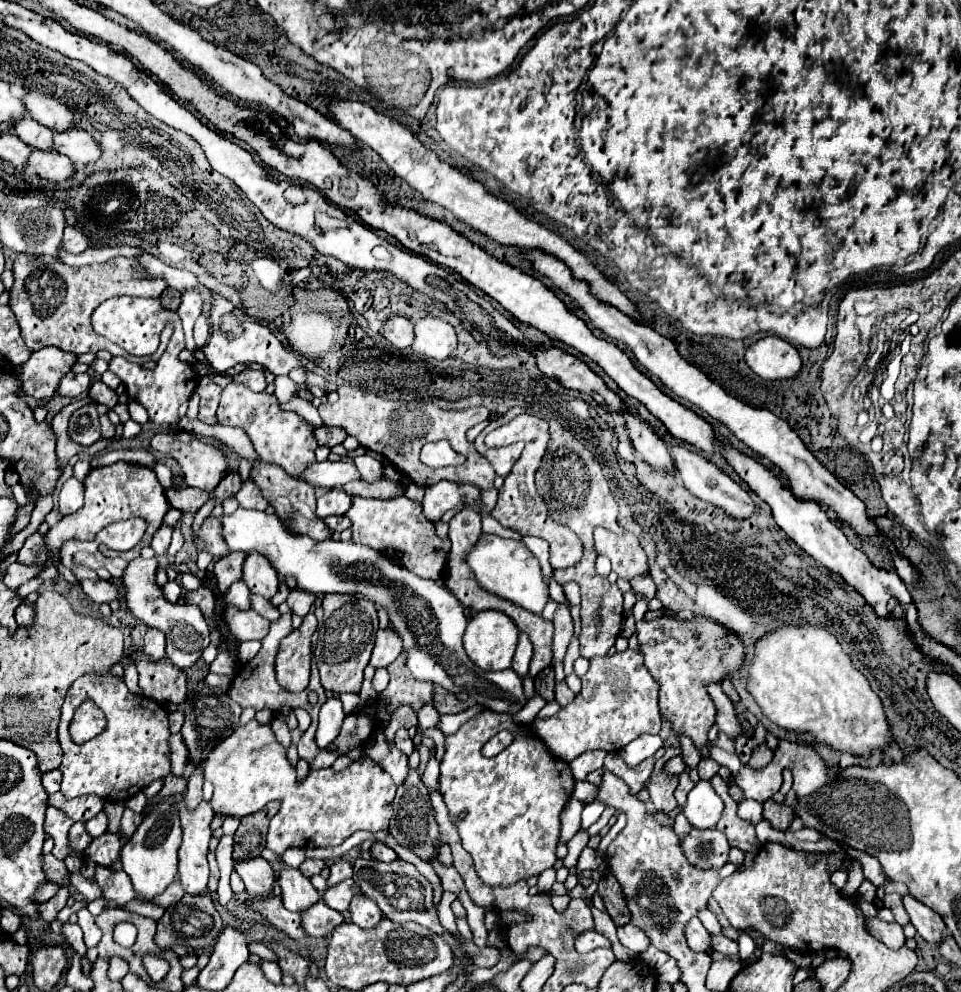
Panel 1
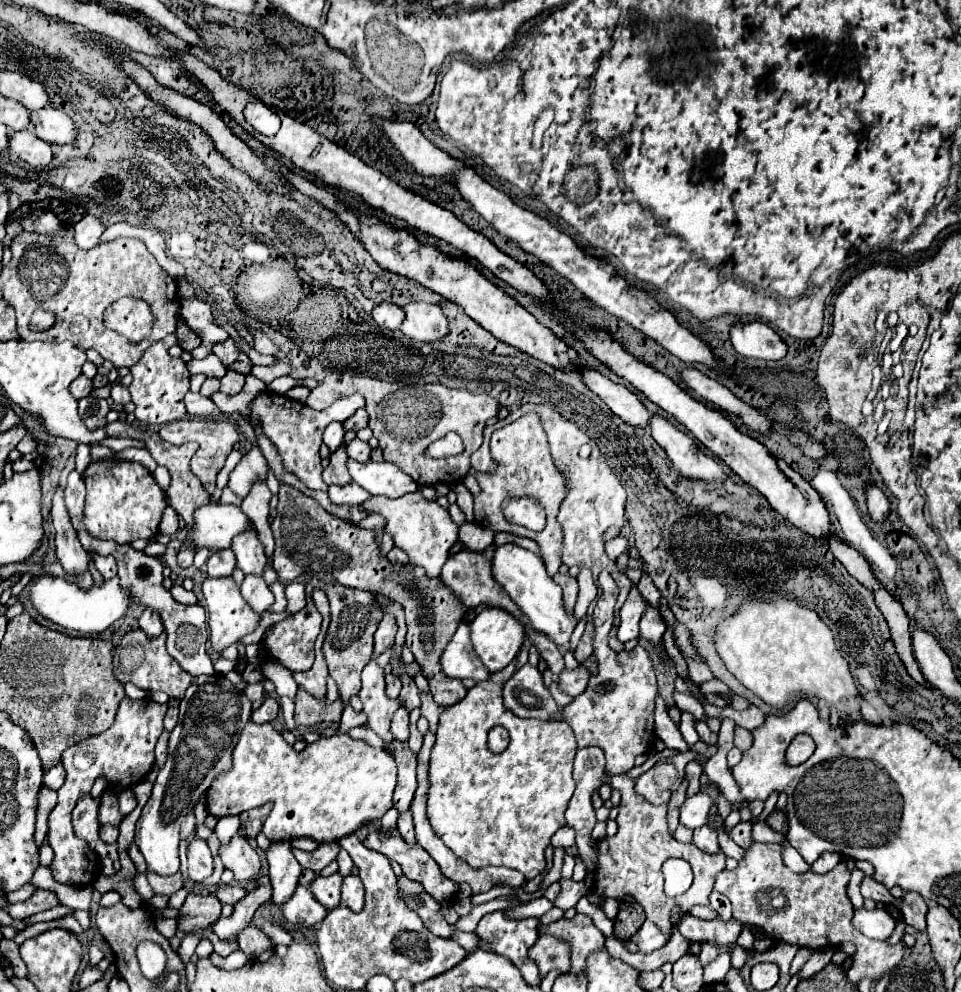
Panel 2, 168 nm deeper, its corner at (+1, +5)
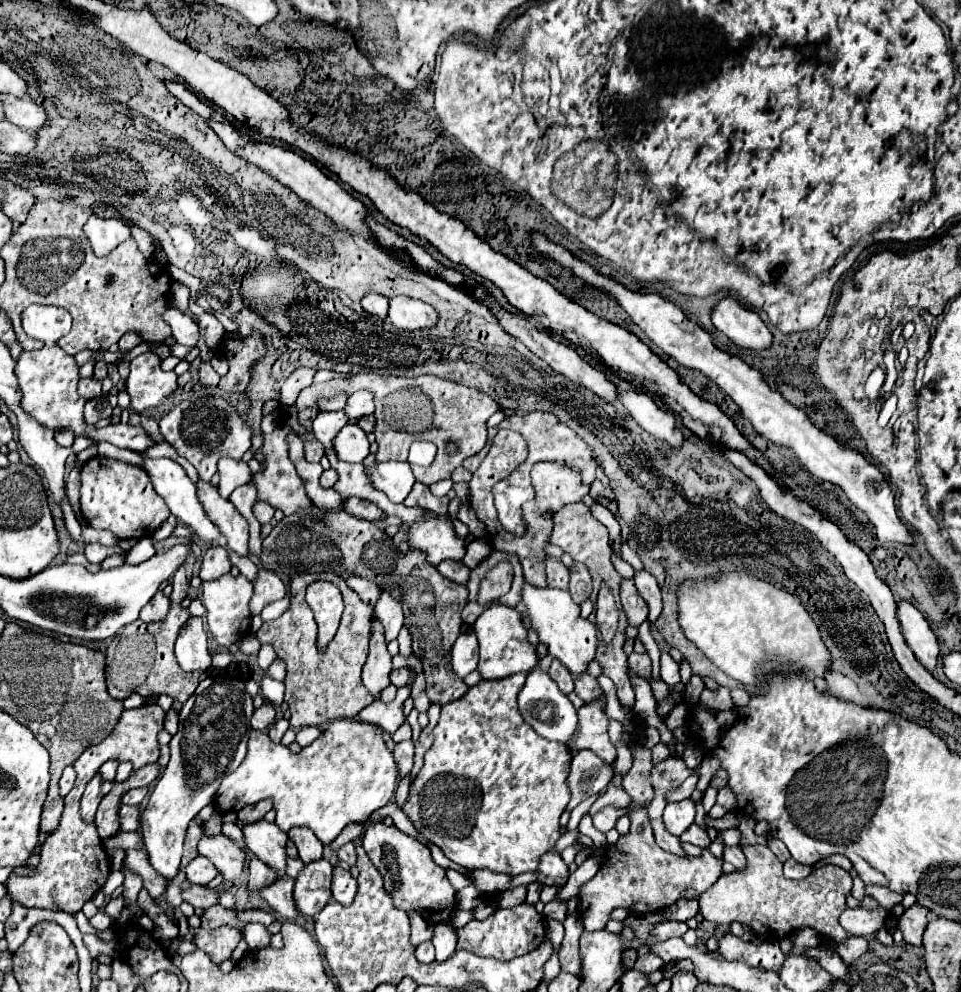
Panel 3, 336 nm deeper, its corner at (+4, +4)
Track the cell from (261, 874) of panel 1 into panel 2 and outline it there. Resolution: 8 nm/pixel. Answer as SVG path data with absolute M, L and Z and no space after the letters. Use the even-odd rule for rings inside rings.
M236 834L228 846L220 848L220 860L234 872L234 880L240 884L252 882L260 876L260 856L240 834Z

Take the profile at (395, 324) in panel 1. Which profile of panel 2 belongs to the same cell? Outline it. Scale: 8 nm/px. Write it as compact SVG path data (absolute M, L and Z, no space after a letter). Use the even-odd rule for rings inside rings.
M380 304L372 310L372 318L378 326L382 328L388 328L388 330L398 330L400 328L400 322L404 322L404 312L402 308L398 308L396 304Z

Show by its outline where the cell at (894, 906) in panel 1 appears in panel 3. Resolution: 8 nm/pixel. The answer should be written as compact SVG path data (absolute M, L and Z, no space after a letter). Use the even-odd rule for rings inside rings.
M915 903L911 909L907 909L903 913L903 917L899 919L899 929L903 933L903 941L911 943L915 947L921 947L921 939L923 939L923 931L927 927L927 909L921 907L919 903Z

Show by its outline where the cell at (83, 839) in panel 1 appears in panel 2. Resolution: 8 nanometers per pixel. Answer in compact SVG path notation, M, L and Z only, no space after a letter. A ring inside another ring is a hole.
M84 796L80 798L80 802L76 804L76 808L72 810L72 824L74 824L74 834L82 840L88 842L88 846L98 854L98 856L106 856L112 862L118 860L118 852L116 852L116 844L104 844L98 836L98 798L92 796Z

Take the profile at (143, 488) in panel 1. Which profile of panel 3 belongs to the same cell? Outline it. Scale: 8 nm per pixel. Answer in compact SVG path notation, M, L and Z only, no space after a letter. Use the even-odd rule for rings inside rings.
M93 457L81 469L81 513L95 529L109 529L117 539L141 539L171 515L167 503L155 493L145 469L123 461Z

